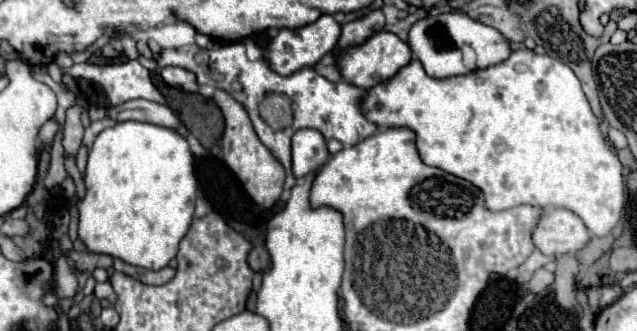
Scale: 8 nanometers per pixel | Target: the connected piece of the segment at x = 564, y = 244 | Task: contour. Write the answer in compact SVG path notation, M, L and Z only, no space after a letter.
M549 209L541 217L541 223L533 231L535 247L551 257L577 253L589 243L591 235L573 211L569 209Z

